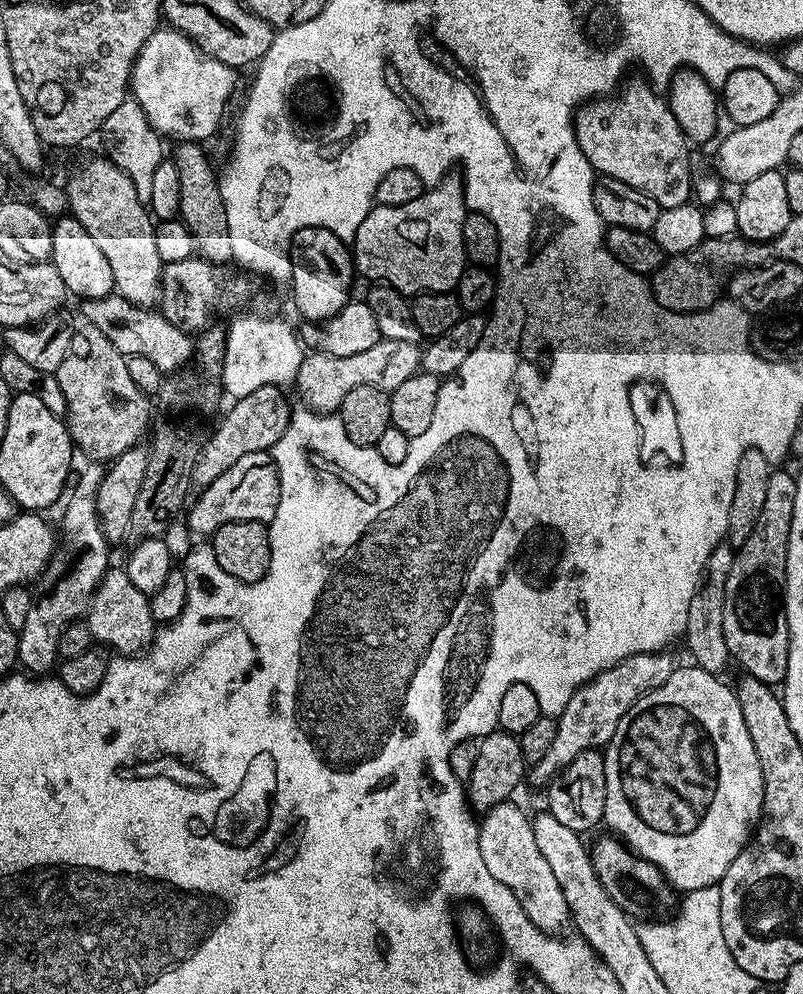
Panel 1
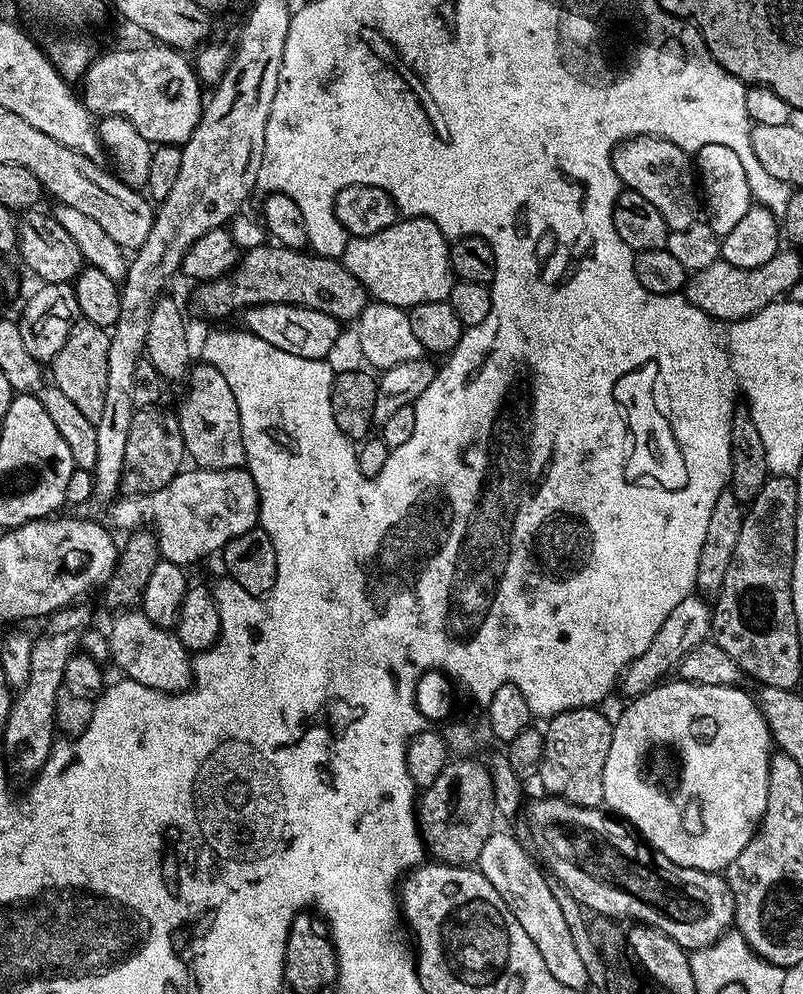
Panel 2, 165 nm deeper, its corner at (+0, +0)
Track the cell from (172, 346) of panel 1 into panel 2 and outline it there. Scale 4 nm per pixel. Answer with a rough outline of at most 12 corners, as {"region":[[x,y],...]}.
{"region":[[214,366],[191,369],[178,415],[197,468],[244,468],[234,390]]}

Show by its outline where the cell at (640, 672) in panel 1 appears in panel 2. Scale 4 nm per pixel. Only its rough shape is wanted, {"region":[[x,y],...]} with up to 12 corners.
{"region":[[682,598],[654,642],[624,669],[635,698],[655,688],[709,639],[712,608]]}

